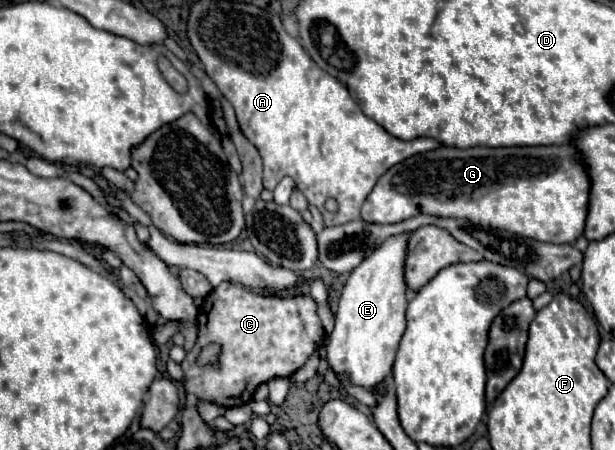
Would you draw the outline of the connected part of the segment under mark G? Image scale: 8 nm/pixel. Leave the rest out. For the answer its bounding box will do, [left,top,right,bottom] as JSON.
[361,144,589,244]

